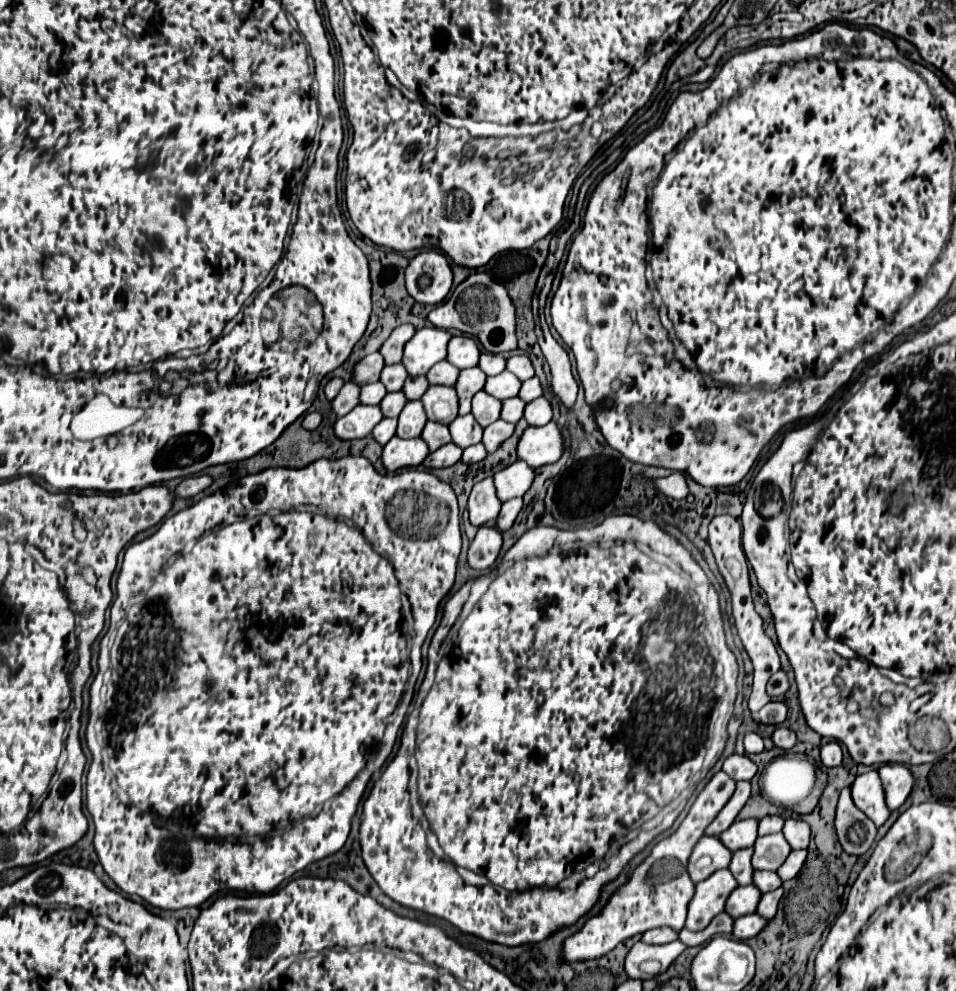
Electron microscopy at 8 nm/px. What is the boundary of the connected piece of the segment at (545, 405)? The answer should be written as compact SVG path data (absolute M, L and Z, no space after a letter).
M544 396L532 400L524 408L524 418L526 418L526 422L530 426L544 426L544 424L548 424L552 420L552 406L550 406L550 402Z

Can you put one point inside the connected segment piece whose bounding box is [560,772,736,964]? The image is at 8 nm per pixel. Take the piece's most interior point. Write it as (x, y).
(656, 894)

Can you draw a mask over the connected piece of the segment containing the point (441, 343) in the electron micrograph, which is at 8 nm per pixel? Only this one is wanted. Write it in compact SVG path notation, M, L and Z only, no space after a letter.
M424 326L418 330L412 340L406 342L404 346L404 356L402 364L406 366L410 376L422 376L426 374L436 362L446 358L446 344L450 340L448 330L440 328L428 328Z

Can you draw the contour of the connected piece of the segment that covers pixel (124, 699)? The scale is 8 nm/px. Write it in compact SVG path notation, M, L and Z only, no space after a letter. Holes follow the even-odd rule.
M344 456L344 458L336 458L336 460L328 460L328 458L320 458L320 460L314 460L314 462L312 462L312 464L308 464L308 466L304 466L304 468L266 468L266 470L262 470L262 472L256 472L256 474L248 474L248 476L244 476L244 478L240 478L240 480L234 480L234 482L230 482L230 484L228 484L228 486L224 486L224 488L220 488L220 490L218 490L218 492L214 492L214 494L210 494L210 496L204 496L204 498L202 498L202 500L198 500L198 502L196 502L196 504L192 504L192 506L188 506L188 508L184 508L184 510L180 510L180 512L176 512L176 514L174 514L174 516L168 516L168 518L166 518L166 520L164 520L164 522L162 522L162 524L160 524L160 526L158 526L158 530L156 530L156 532L154 532L154 534L152 534L152 536L148 536L148 538L144 538L144 540L142 540L142 542L134 542L134 544L130 544L130 546L128 546L128 548L126 548L126 554L124 554L124 562L122 562L122 567L121 567L121 571L120 571L120 573L119 573L119 576L118 576L118 580L117 580L117 584L116 584L116 586L117 586L117 594L116 594L116 596L115 596L115 598L114 598L114 600L113 600L113 603L112 603L112 605L111 605L111 608L110 608L110 626L109 626L109 629L108 629L108 632L107 632L107 633L106 633L106 634L105 634L105 635L104 635L104 637L103 637L103 638L102 638L102 639L101 639L101 641L100 641L100 645L99 645L99 648L100 648L100 650L99 650L99 656L98 656L98 674L96 674L96 676L95 676L95 678L94 678L94 680L93 680L93 682L92 682L92 684L91 684L91 687L90 687L90 692L89 692L89 695L90 695L90 703L89 703L89 711L90 711L90 717L89 717L89 722L88 722L88 725L87 725L87 728L86 728L86 742L87 742L87 745L88 745L88 748L89 748L89 749L90 749L90 752L94 752L94 762L92 762L92 766L90 766L90 767L89 767L89 770L88 770L88 774L87 774L87 781L86 781L86 808L87 808L87 810L88 810L88 812L90 812L90 816L92 816L92 820L94 820L94 830L96 830L96 834L94 834L94 850L96 850L96 854L98 854L98 860L100 860L100 864L102 864L102 868L104 868L104 872L106 872L106 874L108 874L108 876L110 876L110 878L112 878L112 880L114 880L114 882L116 882L116 886L118 886L118 888L120 888L120 890L124 890L124 892L126 892L126 894L136 894L136 896L140 896L140 898L142 898L142 900L144 900L144 902L148 902L148 904L152 904L152 906L158 906L158 908L164 908L164 910L180 910L180 908L192 908L192 906L200 906L200 904L202 904L202 902L206 902L206 900L208 900L208 898L210 898L210 896L212 896L212 894L216 894L216 892L222 892L222 890L224 890L224 892L244 892L244 894L268 894L268 892L272 892L272 890L274 890L274 888L276 888L276 886L278 886L278 884L282 884L282 882L284 882L284 880L288 880L288 878L290 878L290 876L292 876L292 874L294 874L294 872L298 872L298 870L302 870L302 868L306 868L306 866L308 866L308 864L312 864L312 862L316 862L316 860L322 860L322 858L326 858L326 856L330 856L330 854L334 854L334 852L338 852L338 850L340 850L340 848L342 848L342 846L344 846L344 842L346 842L346 838L348 838L348 834L350 834L350 820L352 820L352 816L354 816L354 814L356 814L356 810L358 810L358 804L360 804L360 800L362 800L362 796L364 796L364 790L366 790L366 786L368 786L368 782L370 782L370 778L372 778L372 774L374 774L374 772L376 772L376 770L380 770L380 769L381 769L381 768L382 768L382 767L383 767L383 766L384 766L384 764L385 764L385 762L386 762L386 760L388 760L388 757L389 757L389 756L390 756L390 752L392 752L392 748L394 748L394 742L396 742L396 738L397 738L397 737L398 737L398 734L399 734L399 731L400 731L400 730L401 730L401 728L402 728L402 726L403 726L403 723L404 723L404 721L405 721L405 720L406 720L406 717L405 717L405 716L406 716L406 714L407 714L407 712L408 712L408 708L409 708L409 706L410 706L410 704L411 704L411 702L412 702L412 700L413 700L413 697L414 697L414 693L415 693L415 682L416 682L416 680L417 680L417 679L415 679L415 678L414 678L414 677L413 677L413 678L412 678L412 676L417 676L417 674L419 674L419 673L417 673L417 672L420 672L420 671L416 671L416 670L420 670L420 666L421 666L421 664L422 664L422 656L421 656L421 648L422 648L422 644L424 644L424 640L426 640L426 636L428 636L428 632L430 632L430 628L432 628L432 624L434 624L434 622L432 622L432 620L434 620L434 618L436 618L436 616L438 616L438 604L440 604L440 600L444 600L444 596L446 596L446 594L448 594L448 592L450 592L450 590L452 590L452 586L454 586L454 576L456 576L456 564L458 564L458 557L459 557L459 556L460 556L460 552L461 552L461 546L462 546L462 538L461 538L461 532L460 532L460 514L458 514L458 502L456 502L456 494L454 494L454 492L452 492L452 488L450 488L450 484L446 484L446 482L442 482L442 480L438 480L438 478L436 478L436 476L434 476L434 474L432 474L432 473L431 473L431 472L430 472L430 471L428 471L428 470L418 470L418 469L416 469L416 468L409 468L409 469L405 469L405 470L402 470L402 471L400 471L400 472L396 472L396 473L389 473L389 474L388 474L388 476L382 476L382 474L378 474L378 472L376 472L376 470L374 470L374 468L372 468L372 464L370 464L370 462L368 462L368 460L366 460L366 458L364 458L364 456ZM302 504L312 504L312 506L314 506L314 508L316 508L316 510L314 510L314 512L308 512L308 510L294 510L294 508L296 508L296 506L302 506ZM440 508L448 508L448 520L446 520L446 522L444 522L444 524L440 524L440 522L438 522L438 520L432 520L432 522L430 522L430 512L438 512L438 510L440 510ZM188 542L196 542L196 544L194 544L194 546L192 546L192 550L186 550L186 552L182 552L182 548L184 548L184 546L186 546L186 544L188 544ZM172 556L176 556L176 558L174 558L174 562L170 562L170 564L166 564L166 560L168 560L168 558L172 558ZM402 594L405 594L405 595L406 595L406 596L407 596L407 598L410 598L410 602L412 602L412 612L414 612L414 620L416 620L416 622L414 622L414 624L412 624L412 626L408 626L408 624L406 624L406 618L404 618L404 612L402 612ZM120 792L122 792L122 794L126 794L126 796L128 796L128 802L122 802L122 798L120 798L120 796L118 796L118 794L120 794Z

